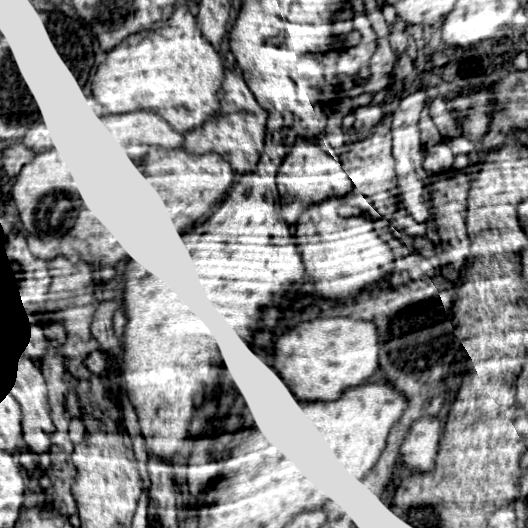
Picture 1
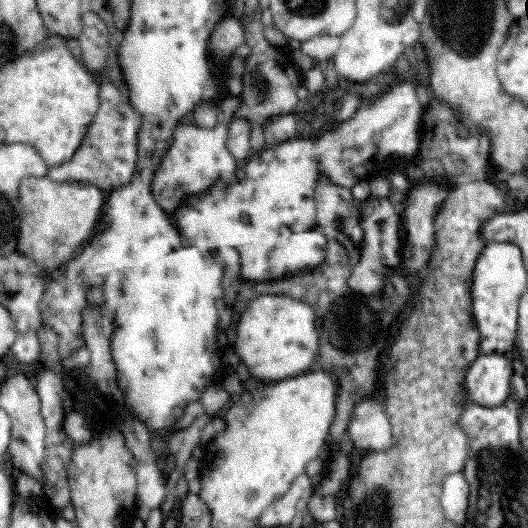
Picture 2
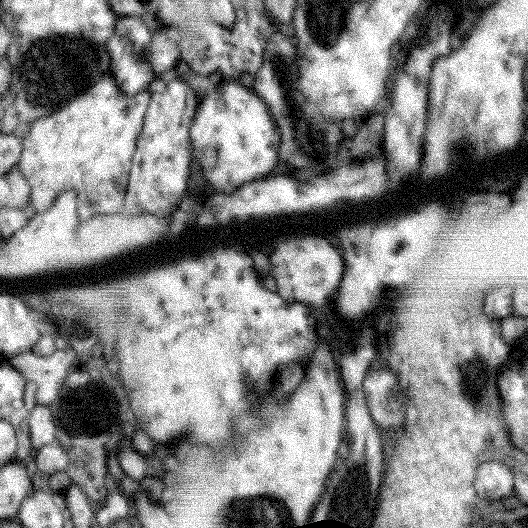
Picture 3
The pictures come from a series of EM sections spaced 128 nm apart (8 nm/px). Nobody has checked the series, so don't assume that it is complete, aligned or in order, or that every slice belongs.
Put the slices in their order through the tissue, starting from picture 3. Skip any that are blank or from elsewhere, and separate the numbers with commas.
3, 2, 1

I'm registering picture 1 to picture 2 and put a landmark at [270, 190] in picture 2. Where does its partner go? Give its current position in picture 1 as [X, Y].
[357, 170]

